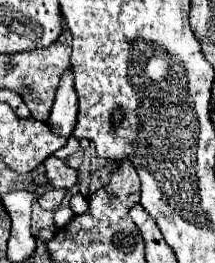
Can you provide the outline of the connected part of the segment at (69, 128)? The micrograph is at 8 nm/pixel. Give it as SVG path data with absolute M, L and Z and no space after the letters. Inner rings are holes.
M68 70L60 80L60 88L56 92L56 100L48 118L48 126L52 134L68 138L74 132L76 116L78 116L78 96L74 90L72 70Z

